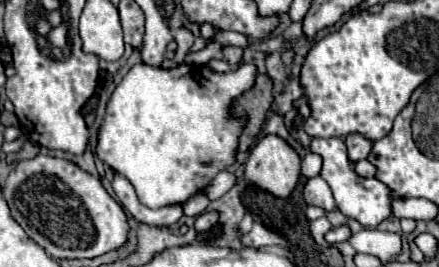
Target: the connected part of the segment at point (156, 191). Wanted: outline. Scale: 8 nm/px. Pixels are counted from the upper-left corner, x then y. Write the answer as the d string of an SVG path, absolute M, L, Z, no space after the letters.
M145 63L133 65L109 99L105 119L99 127L97 155L133 183L143 205L157 209L169 203L183 203L201 191L221 169L233 163L241 123L227 117L227 107L237 95L251 89L253 81L253 65L241 65L226 73L214 72L206 65L187 63L175 69L161 69Z

